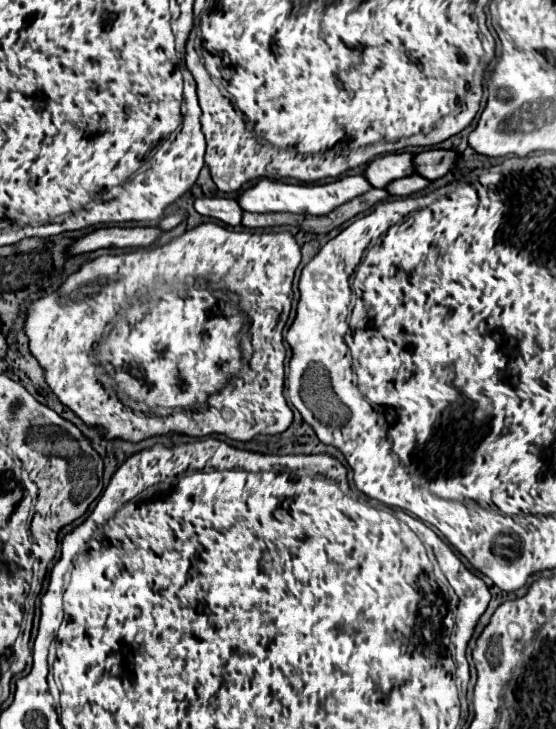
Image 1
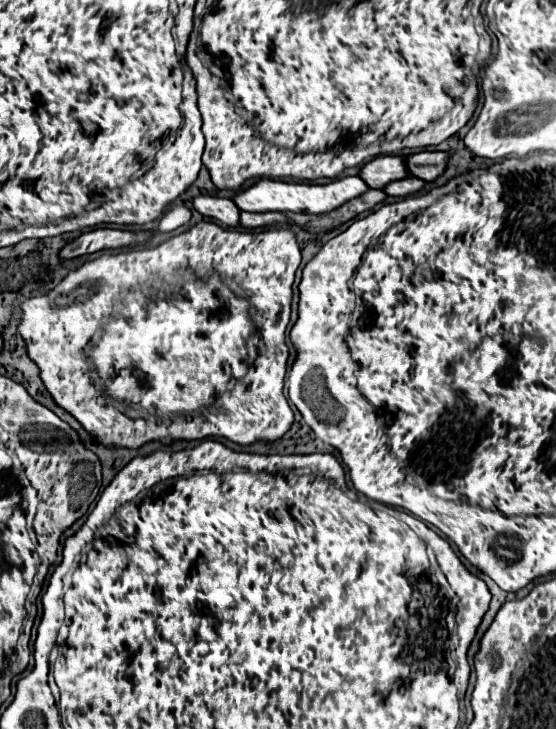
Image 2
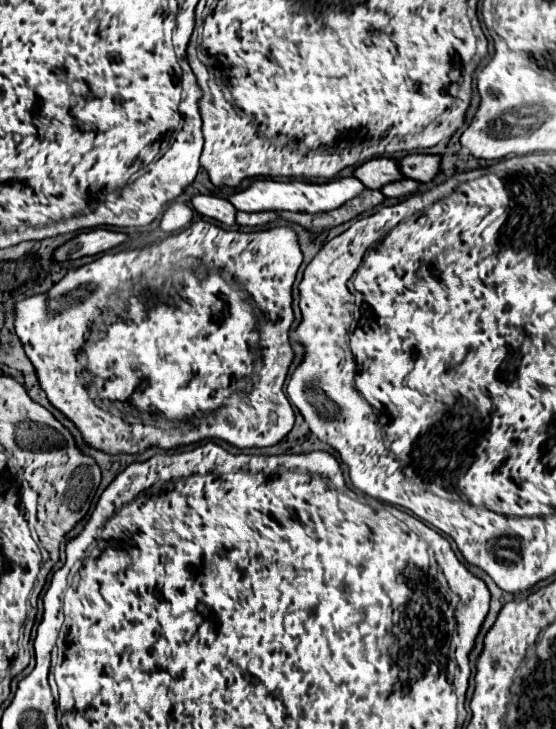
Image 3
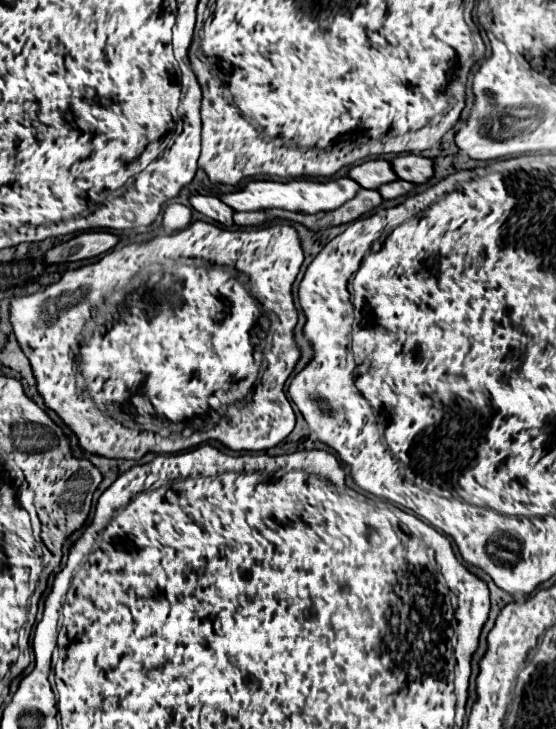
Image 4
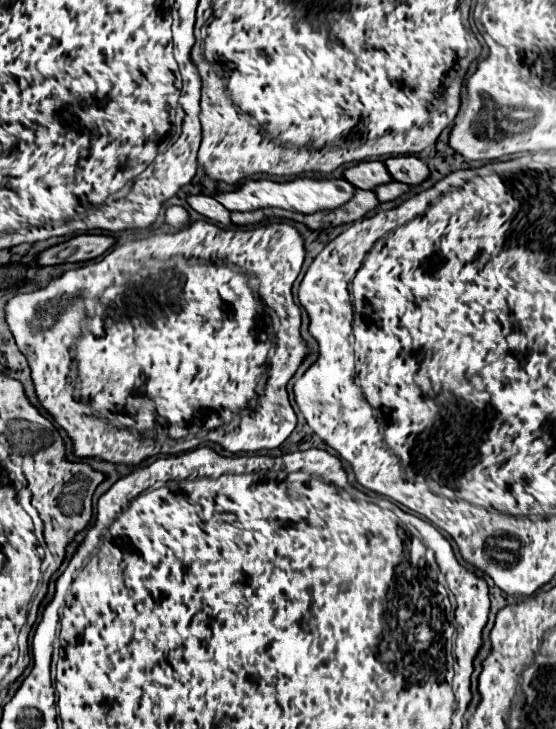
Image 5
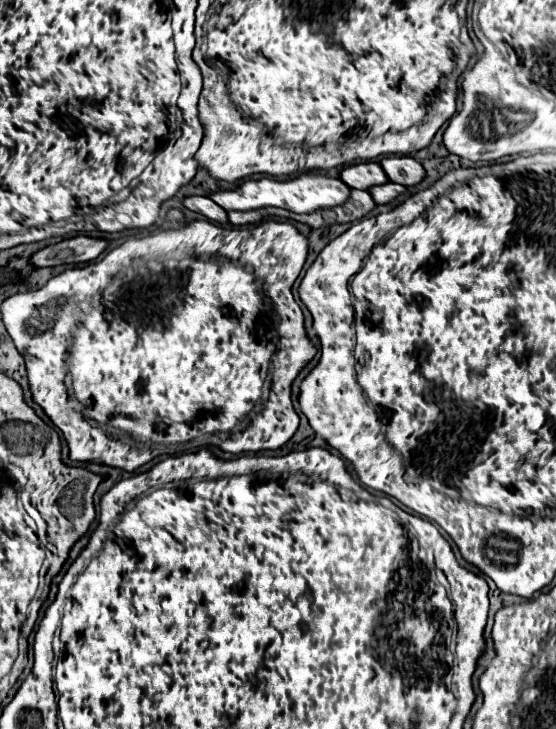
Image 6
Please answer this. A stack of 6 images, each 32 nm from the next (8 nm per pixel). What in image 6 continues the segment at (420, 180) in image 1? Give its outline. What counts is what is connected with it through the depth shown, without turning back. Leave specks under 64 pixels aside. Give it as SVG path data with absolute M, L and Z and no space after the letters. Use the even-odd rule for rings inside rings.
M388 182L388 184L382 184L382 186L372 188L370 192L372 192L372 198L374 198L378 204L386 204L386 202L394 200L396 196L400 196L402 192L406 192L406 186L396 184L396 182Z

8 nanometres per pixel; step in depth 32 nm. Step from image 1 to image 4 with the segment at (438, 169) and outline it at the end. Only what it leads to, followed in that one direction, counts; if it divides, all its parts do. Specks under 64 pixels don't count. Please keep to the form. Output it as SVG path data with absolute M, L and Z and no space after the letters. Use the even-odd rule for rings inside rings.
M404 154L398 158L392 158L392 168L396 168L398 178L402 180L412 180L414 184L424 184L434 176L434 160L416 156L416 154Z

